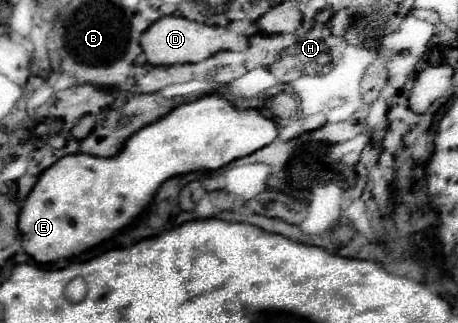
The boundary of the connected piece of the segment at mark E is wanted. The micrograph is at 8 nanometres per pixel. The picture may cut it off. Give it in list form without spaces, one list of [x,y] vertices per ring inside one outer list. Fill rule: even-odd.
[[[209,94],[141,128],[113,158],[63,156],[39,176],[21,208],[21,248],[39,264],[77,256],[129,226],[147,210],[165,180],[203,170],[201,166],[221,168],[267,146],[277,134],[277,124],[263,118],[257,110],[237,110],[225,98]]]

